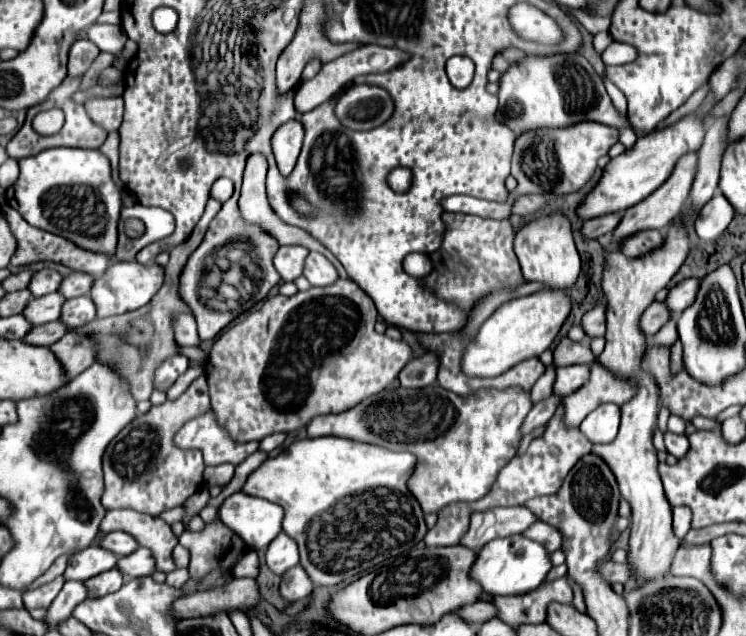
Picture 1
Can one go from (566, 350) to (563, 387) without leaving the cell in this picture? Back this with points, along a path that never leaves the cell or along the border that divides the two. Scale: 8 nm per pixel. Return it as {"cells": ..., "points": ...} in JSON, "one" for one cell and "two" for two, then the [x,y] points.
{"cells":"two","points":[[556,368],[576,364],[584,364],[584,366],[590,366]]}

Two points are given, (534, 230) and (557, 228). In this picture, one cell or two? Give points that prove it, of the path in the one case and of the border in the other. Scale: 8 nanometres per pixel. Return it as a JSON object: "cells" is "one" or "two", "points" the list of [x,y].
{"cells":"one","points":[[546,231]]}

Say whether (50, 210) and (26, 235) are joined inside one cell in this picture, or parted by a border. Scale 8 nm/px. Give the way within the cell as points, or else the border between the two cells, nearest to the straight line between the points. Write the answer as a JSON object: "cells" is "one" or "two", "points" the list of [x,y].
{"cells":"two","points":[[6,202],[11,207],[14,207],[23,216],[23,219],[33,227],[63,236],[87,251]]}

